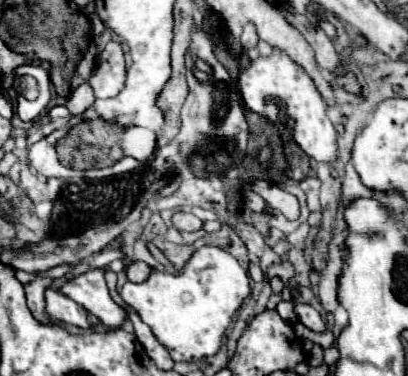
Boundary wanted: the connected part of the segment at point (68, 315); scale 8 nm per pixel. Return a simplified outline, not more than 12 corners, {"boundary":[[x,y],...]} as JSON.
{"boundary":[[56,289],[46,291],[48,315],[90,329],[98,319]]}

